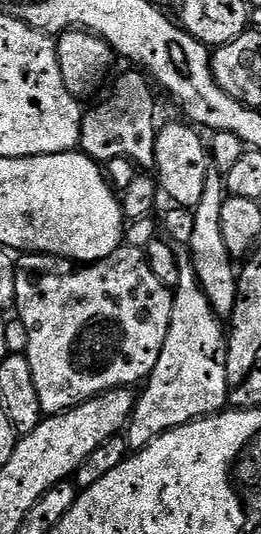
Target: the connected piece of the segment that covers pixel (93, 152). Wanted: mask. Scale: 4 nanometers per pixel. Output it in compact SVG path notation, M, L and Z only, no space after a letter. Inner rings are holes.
M126 69L122 76L110 87L110 92L95 107L86 107L80 129L80 150L83 155L105 165L114 159L128 159L142 169L154 166L154 150L158 140L158 131L154 127L154 97L150 93L151 82L138 69Z

